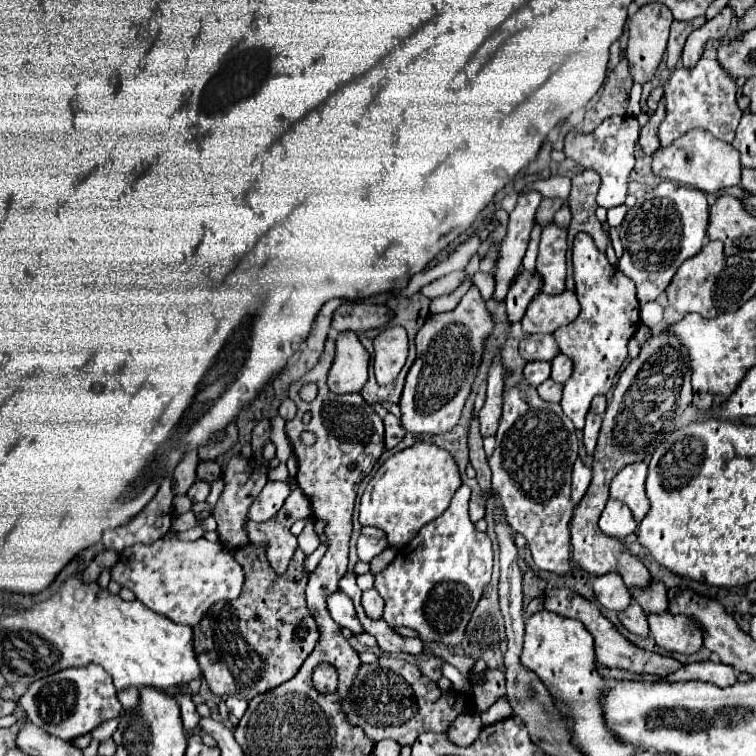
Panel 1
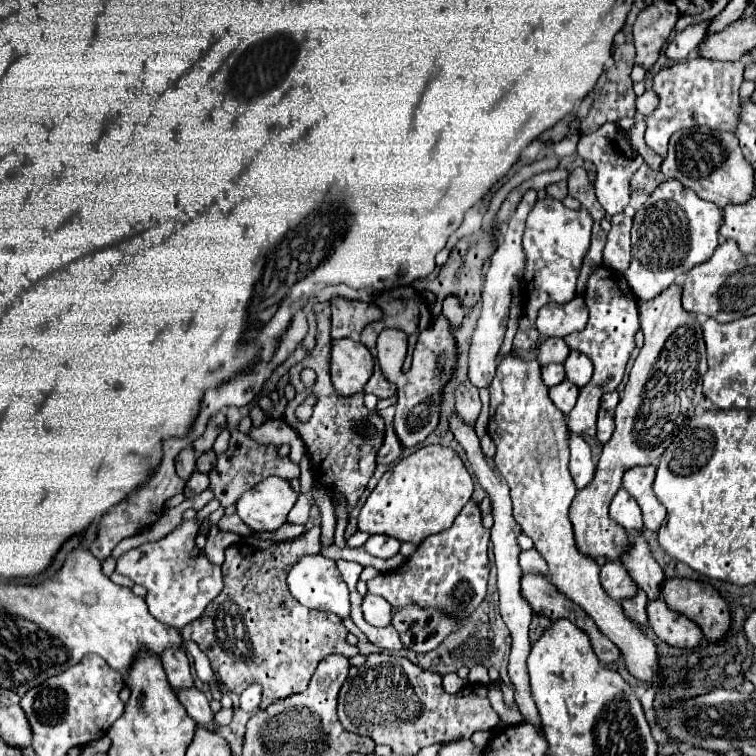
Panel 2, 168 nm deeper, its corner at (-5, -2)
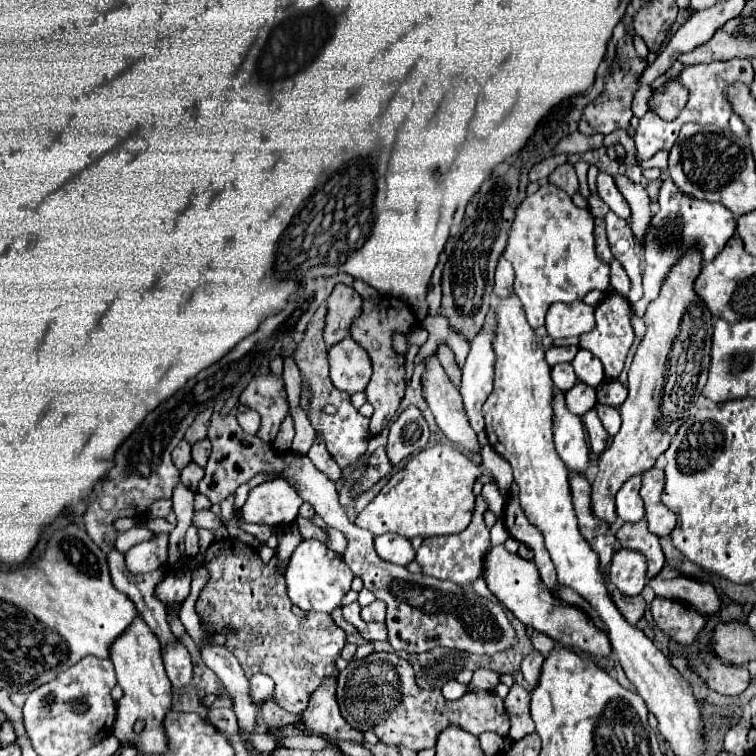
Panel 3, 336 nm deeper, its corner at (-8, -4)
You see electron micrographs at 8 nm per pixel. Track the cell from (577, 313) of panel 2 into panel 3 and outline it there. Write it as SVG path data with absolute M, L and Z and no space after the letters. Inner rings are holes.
M575 300L571 304L553 304L547 310L547 322L545 328L551 338L569 338L569 336L581 336L595 326L593 318L595 308L587 306L581 300Z

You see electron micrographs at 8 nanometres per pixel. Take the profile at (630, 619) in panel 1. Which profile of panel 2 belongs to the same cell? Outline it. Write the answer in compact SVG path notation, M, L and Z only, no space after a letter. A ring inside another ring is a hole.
M640 590L634 598L622 600L624 614L626 614L634 624L640 624L640 626L648 626L648 618L646 618L646 604L648 604L648 598L646 598L646 594L644 594L642 590Z

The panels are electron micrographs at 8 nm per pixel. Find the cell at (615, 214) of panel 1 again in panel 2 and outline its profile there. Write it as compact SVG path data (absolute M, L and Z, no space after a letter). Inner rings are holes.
M626 214L612 216L612 230L608 232L604 262L618 272L624 272L630 264L630 228L632 218L628 218Z

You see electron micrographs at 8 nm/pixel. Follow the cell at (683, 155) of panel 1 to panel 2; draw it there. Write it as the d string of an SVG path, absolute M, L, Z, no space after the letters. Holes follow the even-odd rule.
M690 128L676 132L670 138L668 156L664 158L660 172L666 178L680 180L702 200L710 200L718 208L724 208L732 202L742 204L750 200L754 192L754 168L750 168L750 164L744 160L738 140L730 132L714 132L710 128Z

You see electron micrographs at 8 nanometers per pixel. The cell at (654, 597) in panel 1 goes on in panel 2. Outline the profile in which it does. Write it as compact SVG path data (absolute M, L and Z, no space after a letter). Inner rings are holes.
M642 534L636 536L634 548L630 548L630 556L626 556L626 560L622 560L622 564L630 572L636 586L646 592L648 600L658 600L660 598L664 572L658 566L658 562L650 556L648 544L646 544Z

